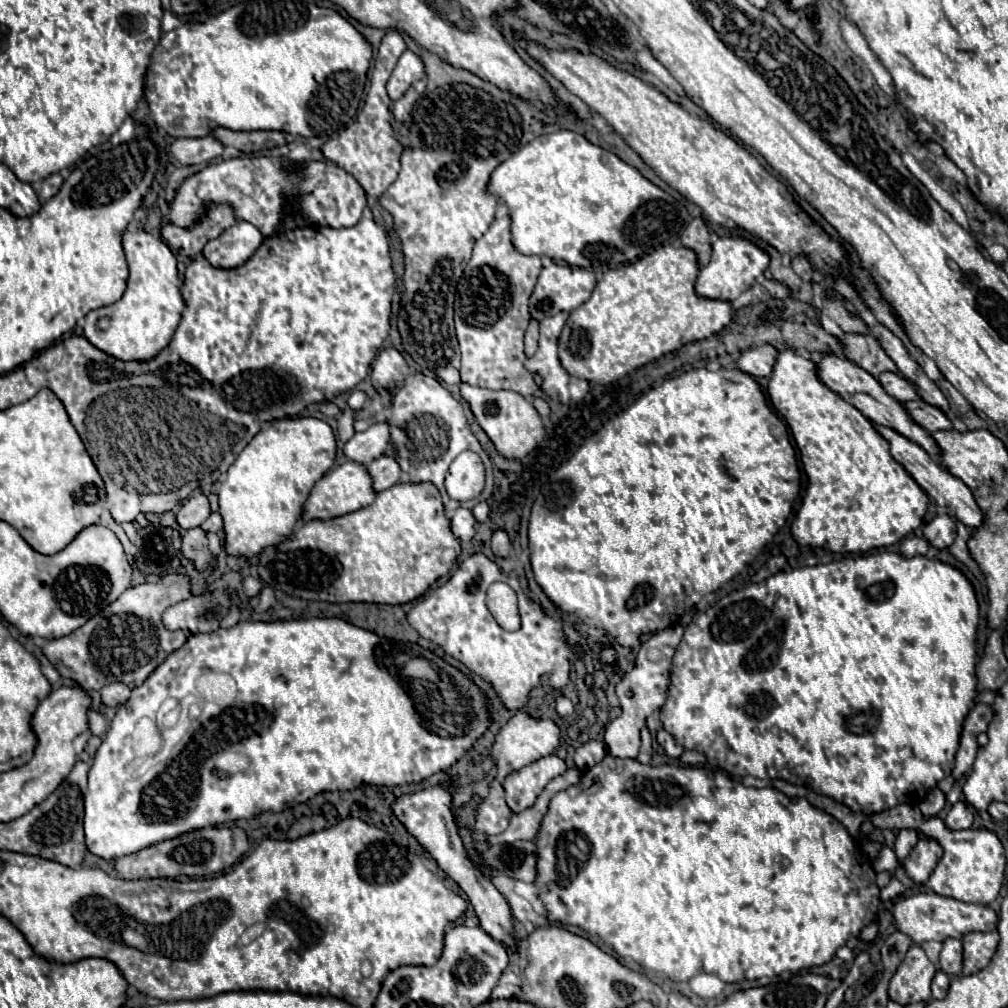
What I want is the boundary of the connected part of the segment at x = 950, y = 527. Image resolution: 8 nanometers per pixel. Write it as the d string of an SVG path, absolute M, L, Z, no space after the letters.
M939 515L935 517L931 523L925 525L923 529L923 537L929 541L931 547L935 549L947 549L953 539L955 539L957 531L955 531L955 521L949 515Z

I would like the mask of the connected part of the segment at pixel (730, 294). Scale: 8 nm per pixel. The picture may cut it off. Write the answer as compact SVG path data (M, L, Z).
M719 237L713 243L713 255L709 265L705 265L695 281L695 293L705 299L719 299L719 301L735 301L743 291L747 291L757 277L765 273L769 265L769 257L765 251L755 247L753 243L745 239L729 239L729 237Z

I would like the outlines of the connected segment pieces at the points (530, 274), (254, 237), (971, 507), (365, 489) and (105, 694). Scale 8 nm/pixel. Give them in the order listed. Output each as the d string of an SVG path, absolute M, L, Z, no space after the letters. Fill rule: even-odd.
M495 219L489 231L477 239L473 257L465 265L455 295L455 329L461 347L461 381L485 389L509 389L531 399L537 383L525 371L523 335L529 325L529 297L537 283L541 261L537 255L521 255L511 243L511 219Z
M237 221L217 239L209 241L203 249L203 255L213 267L233 269L243 265L257 251L261 241L263 235L255 225L247 221Z
M871 421L871 425L879 431L879 435L883 435L883 437L889 441L893 459L895 459L899 465L903 465L903 469L915 479L915 483L917 483L941 509L945 509L951 517L959 519L963 525L967 525L967 527L971 527L971 529L977 527L977 523L983 523L981 509L977 507L977 503L973 503L973 493L969 491L969 487L965 487L965 483L961 483L961 479L957 479L957 477L949 475L945 469L941 469L941 465L939 465L933 457L929 457L929 453L927 453L921 445L913 443L911 439L899 435L897 431L893 431L893 429L889 429L889 427L881 427L881 425L877 425L877 423L873 423L873 421Z
M347 461L343 465L339 465L337 469L327 471L311 489L309 499L303 505L303 513L301 513L301 521L311 521L311 519L335 519L347 513L353 513L361 507L367 507L369 503L373 503L375 499L375 491L373 491L373 483L369 483L369 475L365 475L365 467L361 463L353 463Z
M121 681L105 685L101 689L101 699L103 699L103 705L107 705L107 707L123 705L125 699L129 699L129 695L131 695L131 689L125 683L121 683Z

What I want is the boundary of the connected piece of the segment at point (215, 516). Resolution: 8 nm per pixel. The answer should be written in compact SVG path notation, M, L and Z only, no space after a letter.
M211 513L211 517L201 525L205 531L211 531L211 533L223 533L223 521L221 521L221 515L219 513Z

